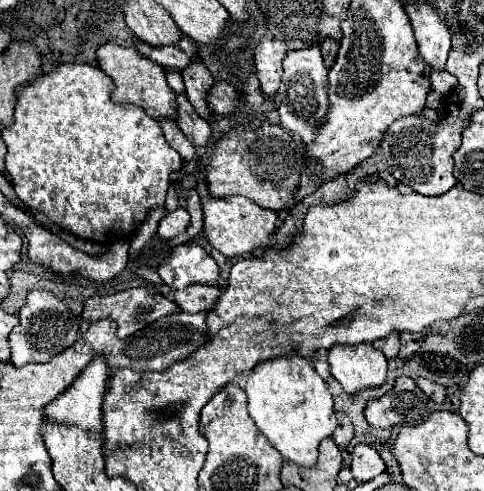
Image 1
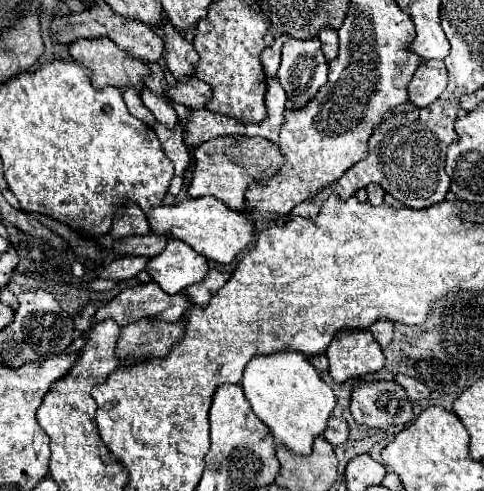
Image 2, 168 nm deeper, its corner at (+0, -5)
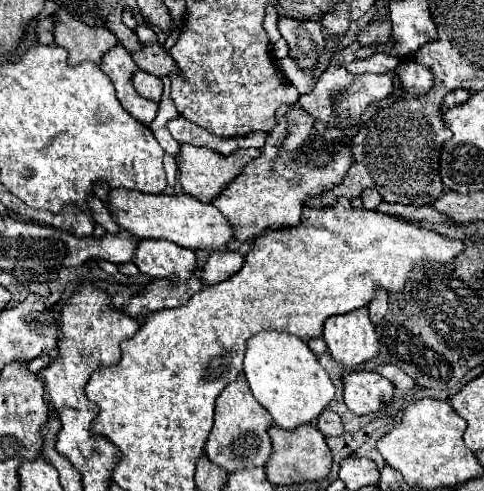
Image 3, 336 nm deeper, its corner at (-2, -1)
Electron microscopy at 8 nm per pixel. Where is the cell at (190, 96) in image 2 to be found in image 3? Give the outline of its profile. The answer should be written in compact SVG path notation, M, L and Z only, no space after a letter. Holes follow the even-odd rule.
M141 42L141 48L131 54L133 62L139 66L139 70L145 70L157 78L169 76L171 70L175 70L175 62L169 58L167 50L159 44Z

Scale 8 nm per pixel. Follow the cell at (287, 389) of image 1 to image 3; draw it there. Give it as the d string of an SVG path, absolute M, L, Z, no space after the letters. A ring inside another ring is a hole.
M267 330L247 340L243 372L253 396L261 402L263 408L267 408L273 422L285 430L315 422L315 418L335 396L335 386L319 364L317 356L301 338L289 332Z

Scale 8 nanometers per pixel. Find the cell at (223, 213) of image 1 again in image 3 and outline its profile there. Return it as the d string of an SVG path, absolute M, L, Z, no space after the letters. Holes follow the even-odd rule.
M125 188L109 192L109 212L113 220L137 238L163 238L191 250L217 250L233 238L231 224L211 204L203 204L189 194L143 194Z

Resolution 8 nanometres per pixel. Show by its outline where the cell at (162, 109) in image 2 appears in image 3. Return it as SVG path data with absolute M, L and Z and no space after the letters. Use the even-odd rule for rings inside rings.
M137 70L131 78L133 82L133 88L143 96L143 98L149 98L153 102L159 102L161 100L161 92L163 92L163 84L157 76L153 74L147 74L143 70Z

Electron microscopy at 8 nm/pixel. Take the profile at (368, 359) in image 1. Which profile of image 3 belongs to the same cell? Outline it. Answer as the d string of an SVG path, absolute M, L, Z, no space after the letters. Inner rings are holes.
M367 308L327 318L323 338L333 360L345 366L359 366L379 354L375 326L369 320Z

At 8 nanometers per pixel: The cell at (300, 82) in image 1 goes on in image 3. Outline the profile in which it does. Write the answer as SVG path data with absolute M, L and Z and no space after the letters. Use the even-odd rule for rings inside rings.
M279 16L279 32L289 44L289 56L303 68L315 68L325 52L321 24L315 20L295 20Z

